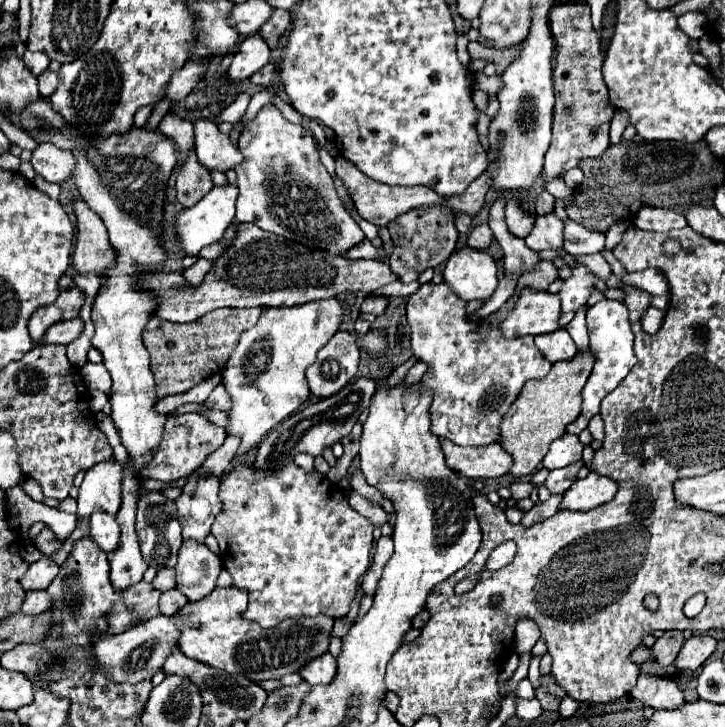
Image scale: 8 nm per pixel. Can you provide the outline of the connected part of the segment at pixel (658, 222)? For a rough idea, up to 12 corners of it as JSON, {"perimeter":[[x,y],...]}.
{"perimeter":[[645,206],[635,216],[643,230],[685,228],[687,220],[671,210]]}

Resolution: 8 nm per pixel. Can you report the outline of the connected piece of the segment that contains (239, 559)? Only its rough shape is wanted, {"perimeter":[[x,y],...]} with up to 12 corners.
{"perimeter":[[295,462],[225,474],[243,618],[347,616],[373,524]]}

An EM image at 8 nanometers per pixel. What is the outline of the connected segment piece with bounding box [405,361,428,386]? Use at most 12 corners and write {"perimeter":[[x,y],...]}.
{"perimeter":[[421,361],[413,365],[405,376],[405,384],[418,383],[427,370]]}

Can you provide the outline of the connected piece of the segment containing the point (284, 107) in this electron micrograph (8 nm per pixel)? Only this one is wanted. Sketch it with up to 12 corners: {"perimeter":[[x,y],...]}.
{"perimeter":[[278,95],[273,104],[294,124],[301,124],[301,115]]}

